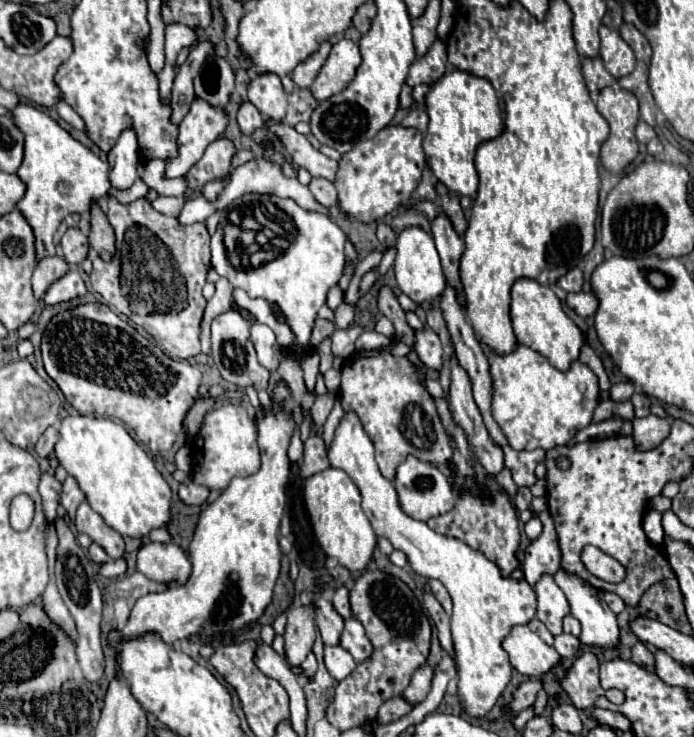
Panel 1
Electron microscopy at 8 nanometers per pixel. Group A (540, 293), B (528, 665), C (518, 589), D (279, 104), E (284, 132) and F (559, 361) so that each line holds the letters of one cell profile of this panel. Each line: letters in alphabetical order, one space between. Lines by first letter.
A F
B
C
D
E

